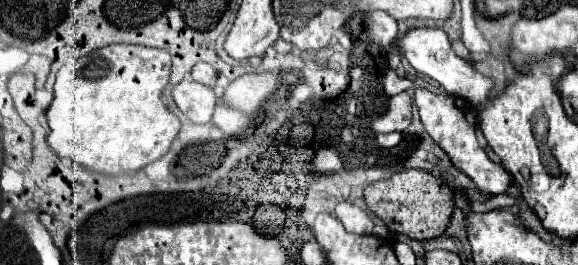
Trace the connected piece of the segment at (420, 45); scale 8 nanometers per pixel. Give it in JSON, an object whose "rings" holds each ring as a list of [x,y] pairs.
{"rings":[[[415,28],[415,30],[409,30],[407,36],[401,40],[401,44],[397,44],[397,46],[399,46],[399,50],[403,48],[409,64],[417,72],[437,80],[447,90],[447,94],[451,94],[451,96],[457,94],[457,96],[469,100],[473,106],[483,106],[489,100],[491,90],[495,86],[493,78],[483,76],[481,72],[475,70],[475,66],[471,62],[455,56],[455,52],[451,50],[451,44],[447,40],[447,34],[441,28]]]}

